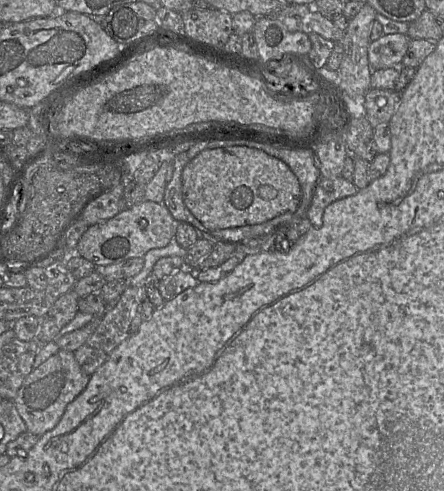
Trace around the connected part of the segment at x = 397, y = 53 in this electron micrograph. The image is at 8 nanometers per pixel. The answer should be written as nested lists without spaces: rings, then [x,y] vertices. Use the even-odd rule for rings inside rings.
[[[405,34],[383,35],[371,42],[368,47],[368,60],[371,69],[403,67],[402,60],[407,52],[410,38]]]

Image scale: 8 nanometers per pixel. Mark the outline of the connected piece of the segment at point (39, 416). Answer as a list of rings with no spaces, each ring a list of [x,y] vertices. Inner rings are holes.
[[[61,349],[41,365],[33,368],[13,400],[27,430],[40,437],[53,429],[67,406],[86,388],[89,379],[90,376],[79,366],[74,352]]]

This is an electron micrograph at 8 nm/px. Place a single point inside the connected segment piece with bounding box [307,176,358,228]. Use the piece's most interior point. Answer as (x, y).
(328, 190)

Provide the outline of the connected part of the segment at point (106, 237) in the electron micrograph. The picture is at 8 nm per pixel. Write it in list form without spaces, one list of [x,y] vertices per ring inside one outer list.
[[[145,200],[103,223],[89,226],[80,238],[75,253],[96,267],[116,264],[130,258],[143,258],[149,250],[163,248],[175,238],[177,223],[164,203]]]

